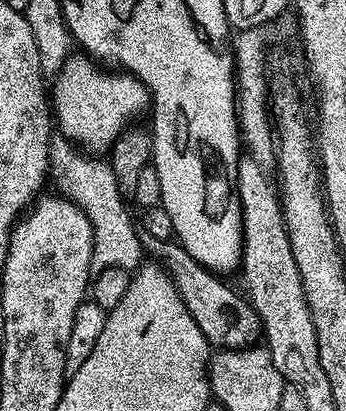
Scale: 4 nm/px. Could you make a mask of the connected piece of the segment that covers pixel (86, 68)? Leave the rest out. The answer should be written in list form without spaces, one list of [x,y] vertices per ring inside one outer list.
[[[76,54],[69,55],[68,59],[65,61],[64,65],[61,66],[60,71],[55,75],[54,79],[50,84],[50,107],[54,113],[55,123],[58,125],[59,135],[65,136],[66,139],[71,140],[73,144],[79,146],[81,149],[87,150],[92,154],[104,154],[109,151],[112,147],[112,143],[115,142],[117,138],[120,137],[120,133],[124,131],[125,128],[129,127],[133,123],[132,120],[144,107],[149,107],[150,104],[150,93],[148,87],[136,76],[133,76],[123,70],[104,70],[108,72],[100,72],[101,65],[97,63],[93,57],[87,54]]]

